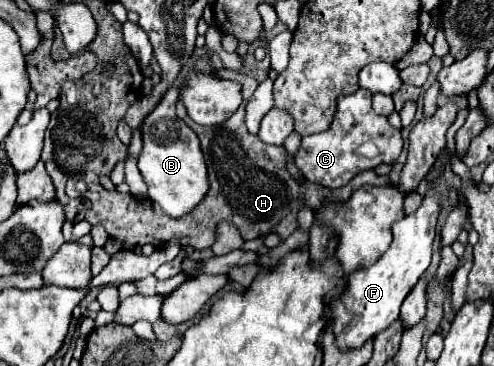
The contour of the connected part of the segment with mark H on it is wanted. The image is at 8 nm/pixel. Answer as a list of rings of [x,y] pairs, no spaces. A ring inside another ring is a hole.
[[[230,69],[216,71],[216,77],[230,79],[230,81],[236,81],[242,85],[242,105],[236,109],[236,113],[228,121],[224,121],[224,125],[216,125],[216,127],[196,125],[188,117],[184,103],[182,101],[176,103],[176,113],[184,119],[184,123],[188,127],[192,127],[196,131],[196,135],[202,143],[206,165],[208,165],[210,191],[206,193],[204,201],[192,213],[188,213],[186,217],[180,217],[180,219],[170,219],[168,215],[164,215],[164,211],[154,201],[148,201],[148,199],[140,201],[140,199],[132,197],[130,193],[118,193],[118,191],[104,189],[100,185],[100,179],[96,173],[82,173],[66,183],[66,193],[70,197],[78,195],[74,189],[74,185],[78,181],[86,183],[88,189],[82,195],[92,201],[92,209],[86,213],[86,221],[92,225],[104,225],[104,229],[108,231],[110,237],[124,239],[124,249],[132,251],[146,243],[150,243],[154,247],[160,247],[162,243],[176,243],[176,245],[192,245],[194,249],[208,249],[214,245],[216,235],[218,235],[216,227],[222,221],[232,223],[244,239],[256,239],[260,235],[272,233],[272,225],[276,225],[276,221],[282,221],[284,217],[288,217],[288,213],[300,211],[302,199],[304,199],[306,207],[316,211],[320,207],[322,199],[346,201],[362,185],[390,183],[390,179],[386,175],[380,177],[374,171],[358,173],[346,187],[340,187],[340,189],[312,185],[306,179],[302,179],[302,181],[294,179],[290,175],[290,171],[286,169],[286,149],[264,145],[244,125],[244,105],[248,103],[254,89],[258,87],[258,81],[254,77],[248,77],[248,75],[230,71]],[[240,133],[242,133],[242,137],[240,137]],[[272,169],[274,169],[274,175],[272,175]]]

